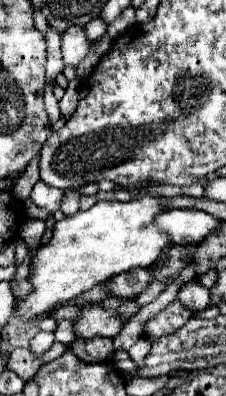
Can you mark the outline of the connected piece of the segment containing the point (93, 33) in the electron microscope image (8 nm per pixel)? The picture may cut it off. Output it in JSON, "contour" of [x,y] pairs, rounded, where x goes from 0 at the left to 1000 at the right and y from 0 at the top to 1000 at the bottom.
{"contour":[[[438,40],[438,45],[420,45],[420,51],[403,51],[403,61],[385,61],[376,66],[376,81],[385,81],[385,96],[412,106],[412,101],[429,101],[429,96],[447,96],[456,86],[465,86],[465,76],[473,76],[473,56]]]}

